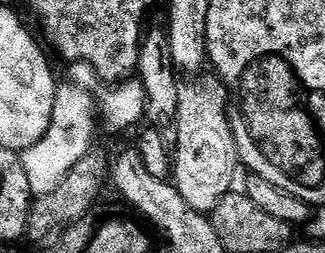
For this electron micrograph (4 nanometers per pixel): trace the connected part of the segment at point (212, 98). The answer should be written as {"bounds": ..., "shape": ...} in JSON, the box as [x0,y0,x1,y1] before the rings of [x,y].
{"bounds":[173,79,241,213],"shape":[[[202,79],[184,82],[179,89],[173,182],[194,211],[210,213],[226,195],[232,194],[235,170],[240,170],[241,164],[231,128],[228,84],[219,79]]]}

